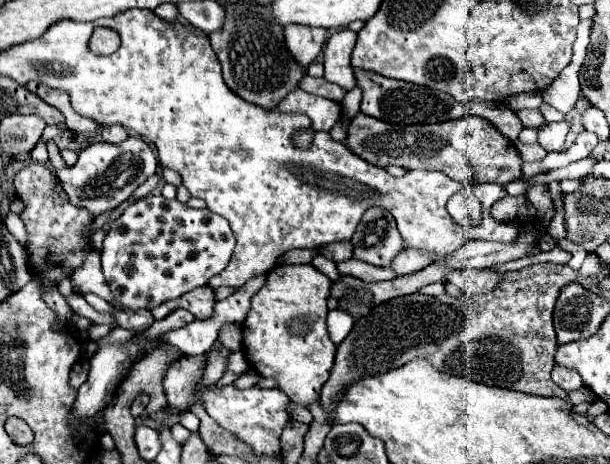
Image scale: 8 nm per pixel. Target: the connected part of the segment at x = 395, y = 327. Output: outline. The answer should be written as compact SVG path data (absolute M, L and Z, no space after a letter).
M540 263L508 273L488 297L464 295L456 299L448 293L442 297L414 293L386 301L360 317L346 341L338 345L320 405L332 415L336 397L348 381L400 367L418 357L430 361L438 371L448 375L462 375L484 385L568 401L568 393L550 377L558 347L552 311L562 287L576 279L578 273L568 265Z

